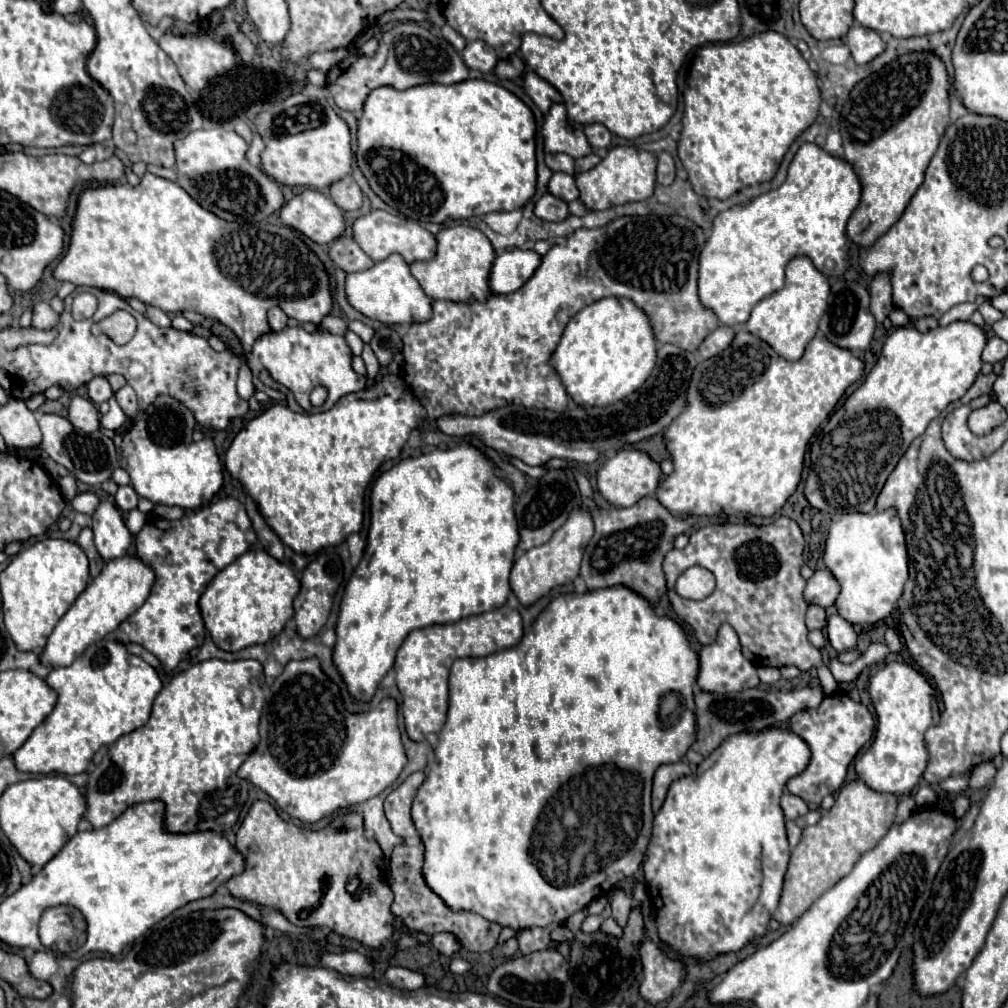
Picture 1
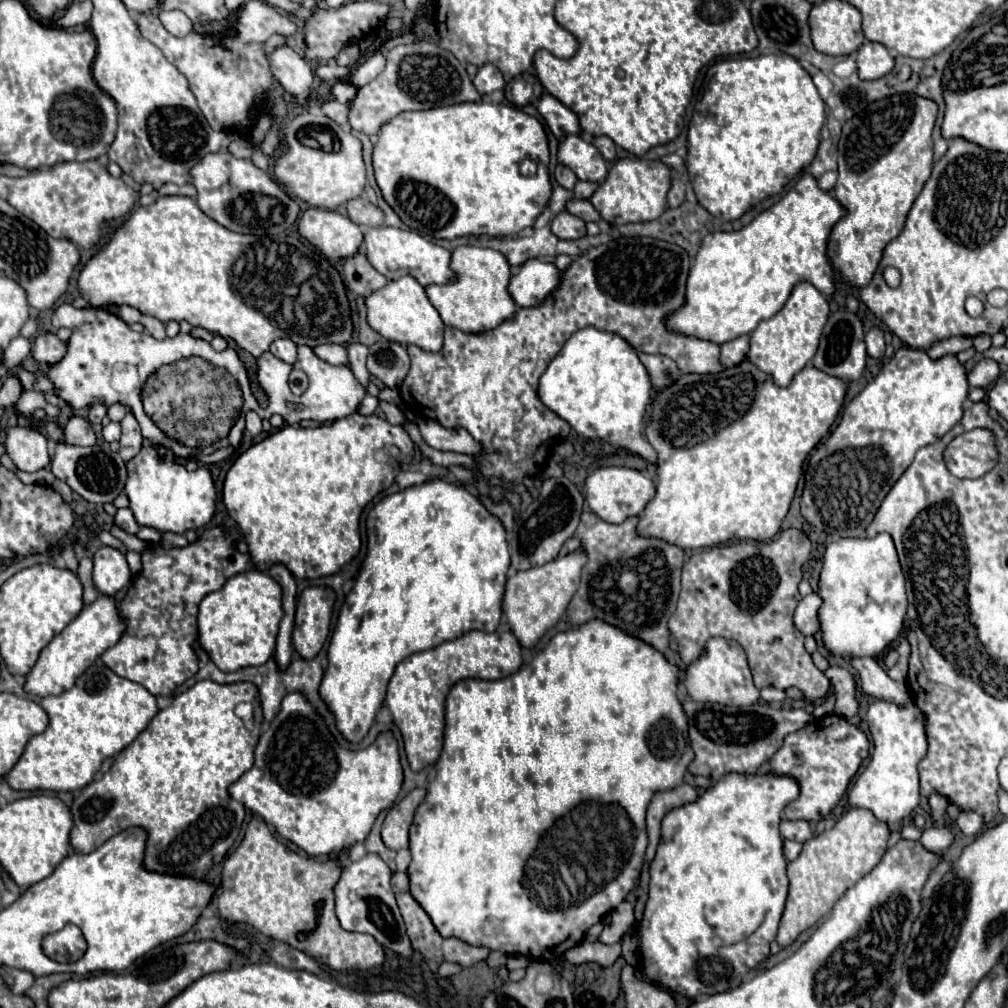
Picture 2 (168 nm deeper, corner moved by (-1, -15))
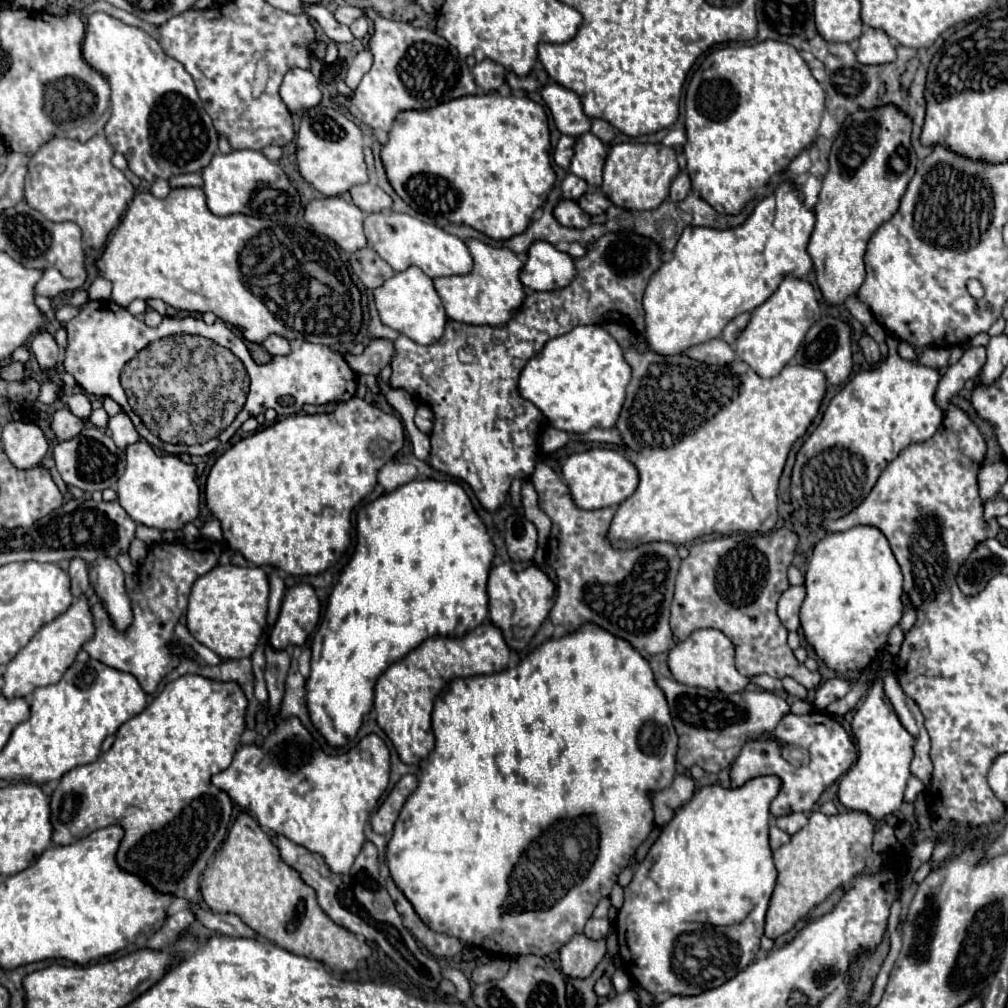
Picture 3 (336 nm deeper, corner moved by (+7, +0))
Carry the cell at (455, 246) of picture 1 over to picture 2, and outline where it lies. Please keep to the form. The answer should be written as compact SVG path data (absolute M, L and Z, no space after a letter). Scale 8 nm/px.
M459 246L451 252L451 270L453 280L425 288L429 302L435 306L445 326L453 326L463 332L483 332L499 326L515 314L515 302L507 292L511 268L501 252L477 246Z

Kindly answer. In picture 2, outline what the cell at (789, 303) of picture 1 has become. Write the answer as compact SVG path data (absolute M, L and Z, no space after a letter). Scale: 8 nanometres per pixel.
M799 282L793 290L781 312L777 312L769 320L761 320L759 326L751 332L751 348L747 358L761 368L763 372L771 374L779 386L789 386L793 376L811 362L813 354L817 352L817 344L821 338L821 330L829 316L829 304L823 294L809 282Z

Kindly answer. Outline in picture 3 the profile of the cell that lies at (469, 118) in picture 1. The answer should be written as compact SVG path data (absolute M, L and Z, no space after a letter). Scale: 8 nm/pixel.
M467 95L427 111L403 111L389 133L389 141L381 149L381 159L393 189L417 213L429 219L445 217L447 221L463 223L495 241L523 233L557 179L549 159L545 109L527 97L515 95Z

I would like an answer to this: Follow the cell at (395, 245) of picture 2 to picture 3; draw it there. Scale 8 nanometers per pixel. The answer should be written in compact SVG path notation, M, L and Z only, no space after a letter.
M381 211L365 217L365 237L369 247L373 247L395 271L405 271L415 265L429 277L445 277L445 275L467 275L473 269L473 257L467 245L443 231L441 227L423 223L407 213Z

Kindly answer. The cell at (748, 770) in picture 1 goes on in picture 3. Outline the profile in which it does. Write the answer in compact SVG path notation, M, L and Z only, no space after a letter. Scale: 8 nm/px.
M773 775L755 777L737 789L723 789L721 785L703 787L687 805L677 809L673 821L665 825L647 857L639 863L631 883L625 887L625 903L617 915L617 937L625 969L651 995L699 995L733 979L755 961L777 879L767 823L769 805L779 787L781 781Z

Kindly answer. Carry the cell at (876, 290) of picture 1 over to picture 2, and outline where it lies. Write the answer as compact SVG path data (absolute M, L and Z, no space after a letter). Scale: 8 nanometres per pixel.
M873 326L865 334L865 344L867 344L867 354L873 358L881 358L885 352L885 340L883 340L883 330L879 326Z

